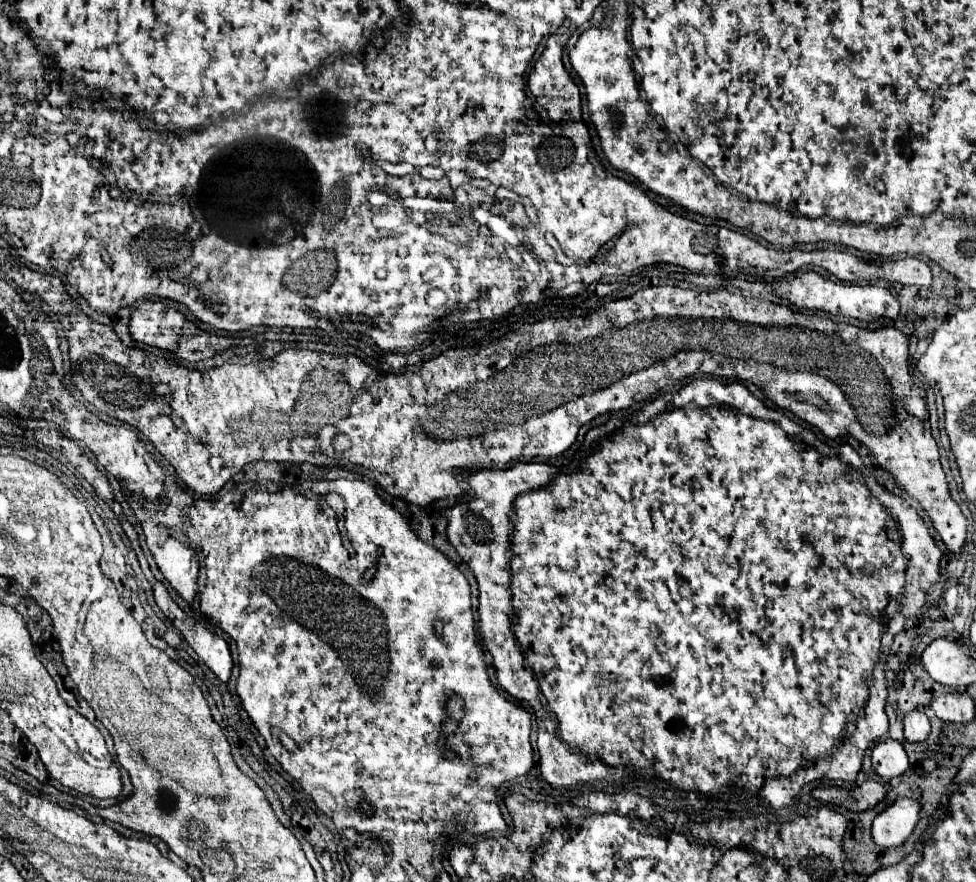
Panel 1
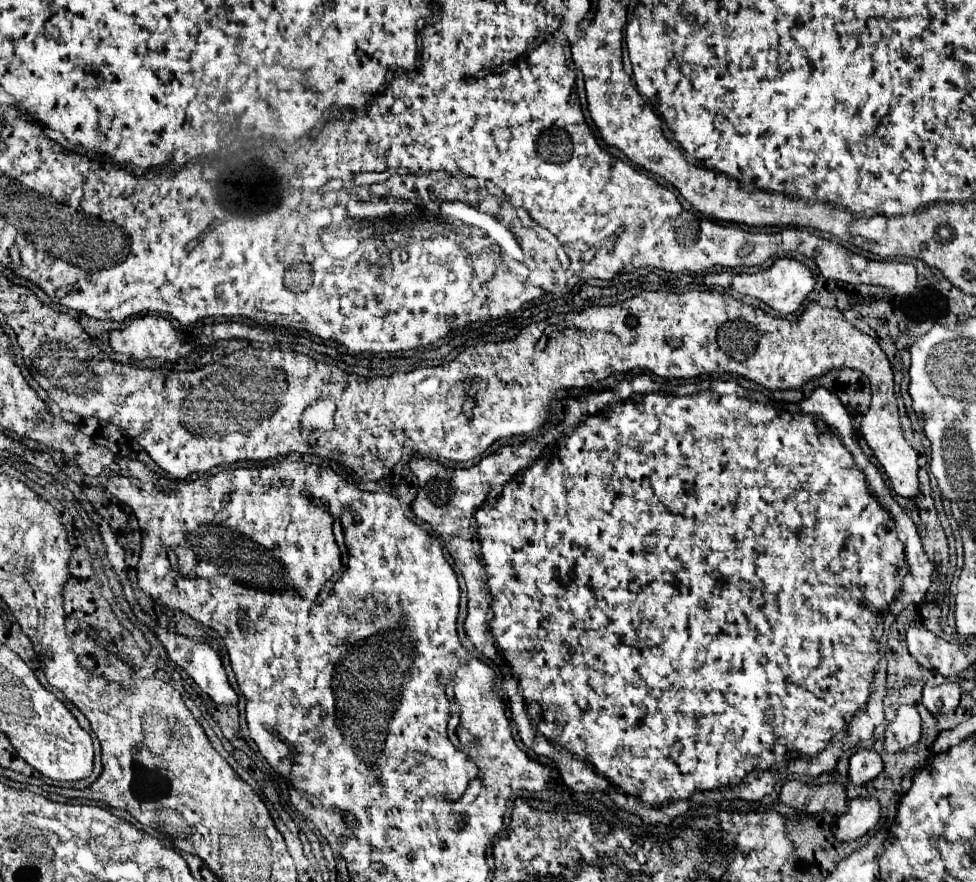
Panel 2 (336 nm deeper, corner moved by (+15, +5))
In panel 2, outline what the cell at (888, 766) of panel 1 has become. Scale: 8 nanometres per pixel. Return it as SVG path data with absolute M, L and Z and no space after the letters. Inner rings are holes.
M858 750L850 758L848 768L848 780L854 786L862 786L870 780L874 780L882 772L882 758L874 750Z

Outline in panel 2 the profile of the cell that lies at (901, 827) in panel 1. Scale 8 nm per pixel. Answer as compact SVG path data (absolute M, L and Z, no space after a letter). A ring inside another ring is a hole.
M854 798L848 800L848 810L838 816L830 828L836 840L850 842L864 836L880 820L880 806L876 798Z

